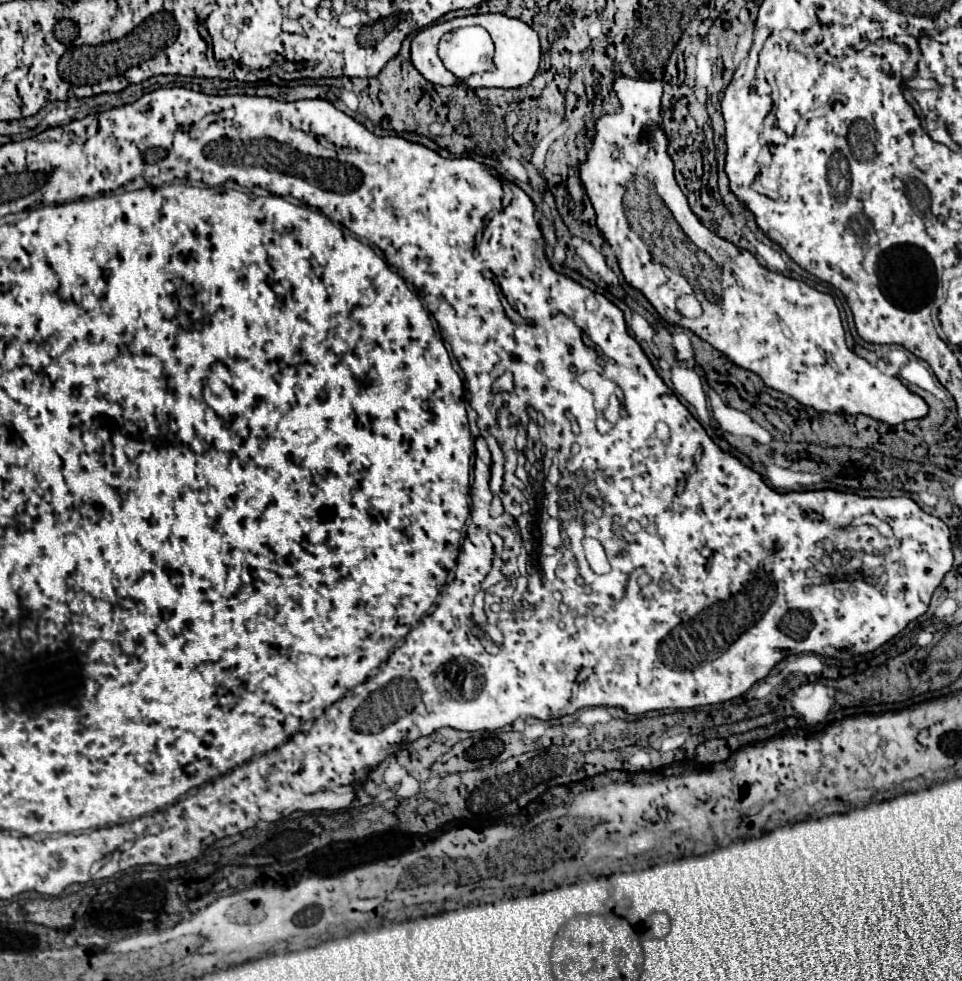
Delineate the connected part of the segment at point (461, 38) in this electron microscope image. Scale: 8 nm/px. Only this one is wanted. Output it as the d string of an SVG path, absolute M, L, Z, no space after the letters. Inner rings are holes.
M481 26L457 28L441 38L439 58L457 78L467 78L493 68L493 40Z

